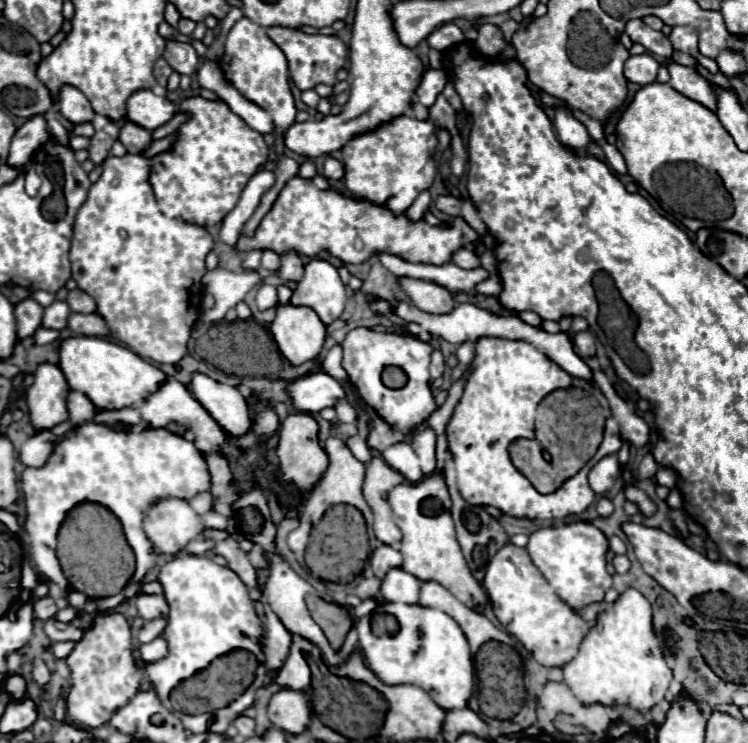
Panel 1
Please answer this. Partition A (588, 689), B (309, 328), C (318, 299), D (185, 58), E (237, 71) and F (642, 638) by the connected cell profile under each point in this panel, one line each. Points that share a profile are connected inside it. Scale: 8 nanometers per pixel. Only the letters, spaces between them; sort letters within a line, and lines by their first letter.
A F
B
C
D
E

